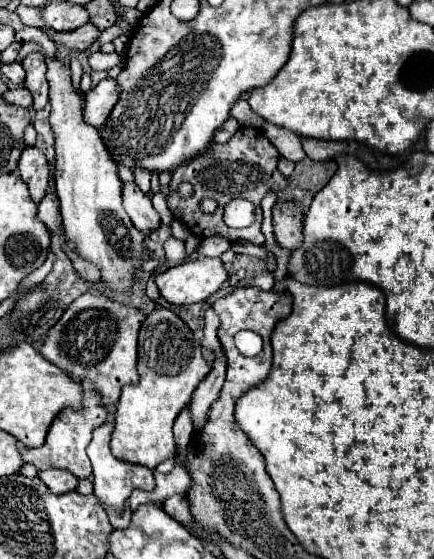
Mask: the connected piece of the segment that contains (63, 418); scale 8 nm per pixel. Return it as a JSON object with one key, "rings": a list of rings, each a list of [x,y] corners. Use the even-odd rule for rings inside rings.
{"rings":[[[83,378],[79,382],[79,386],[83,390],[83,410],[81,412],[75,412],[71,408],[63,408],[57,414],[57,418],[53,420],[43,446],[39,446],[39,448],[19,446],[19,452],[21,452],[23,462],[33,464],[37,470],[63,468],[63,470],[69,470],[71,474],[75,474],[77,478],[89,478],[91,476],[91,462],[89,462],[89,456],[87,456],[85,448],[91,442],[93,428],[99,426],[101,422],[105,422],[107,408],[101,404],[101,392],[97,390],[97,386],[93,386],[93,382],[89,382],[87,378]]]}

